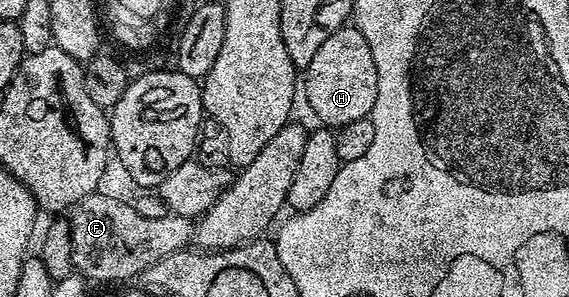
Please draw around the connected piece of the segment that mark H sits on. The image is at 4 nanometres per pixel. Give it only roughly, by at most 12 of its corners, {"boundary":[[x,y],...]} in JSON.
{"boundary":[[359,27],[333,30],[305,70],[334,130],[370,117],[377,62]]}

